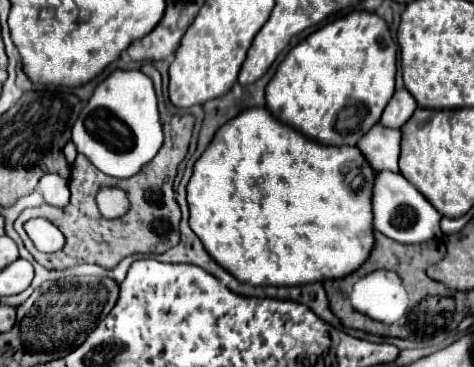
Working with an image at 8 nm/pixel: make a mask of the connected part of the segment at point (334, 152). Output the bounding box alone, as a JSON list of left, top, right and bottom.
[187,108,375,286]

